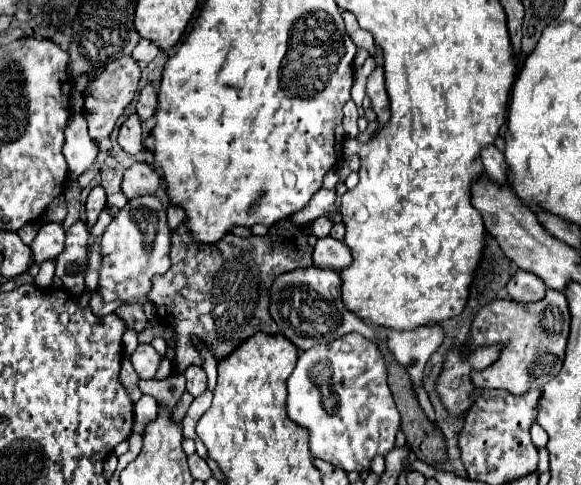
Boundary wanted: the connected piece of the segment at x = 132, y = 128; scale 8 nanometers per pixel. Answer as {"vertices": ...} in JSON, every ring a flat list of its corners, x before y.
{"vertices":[[132,114,120,128,118,134,118,144,128,152,128,154,140,154,144,152,142,144,142,122,138,114]]}

